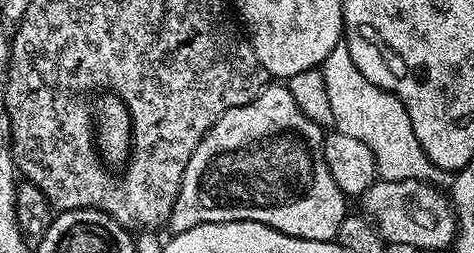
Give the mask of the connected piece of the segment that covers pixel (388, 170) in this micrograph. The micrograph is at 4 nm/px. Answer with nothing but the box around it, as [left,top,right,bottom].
[319,44,439,183]

